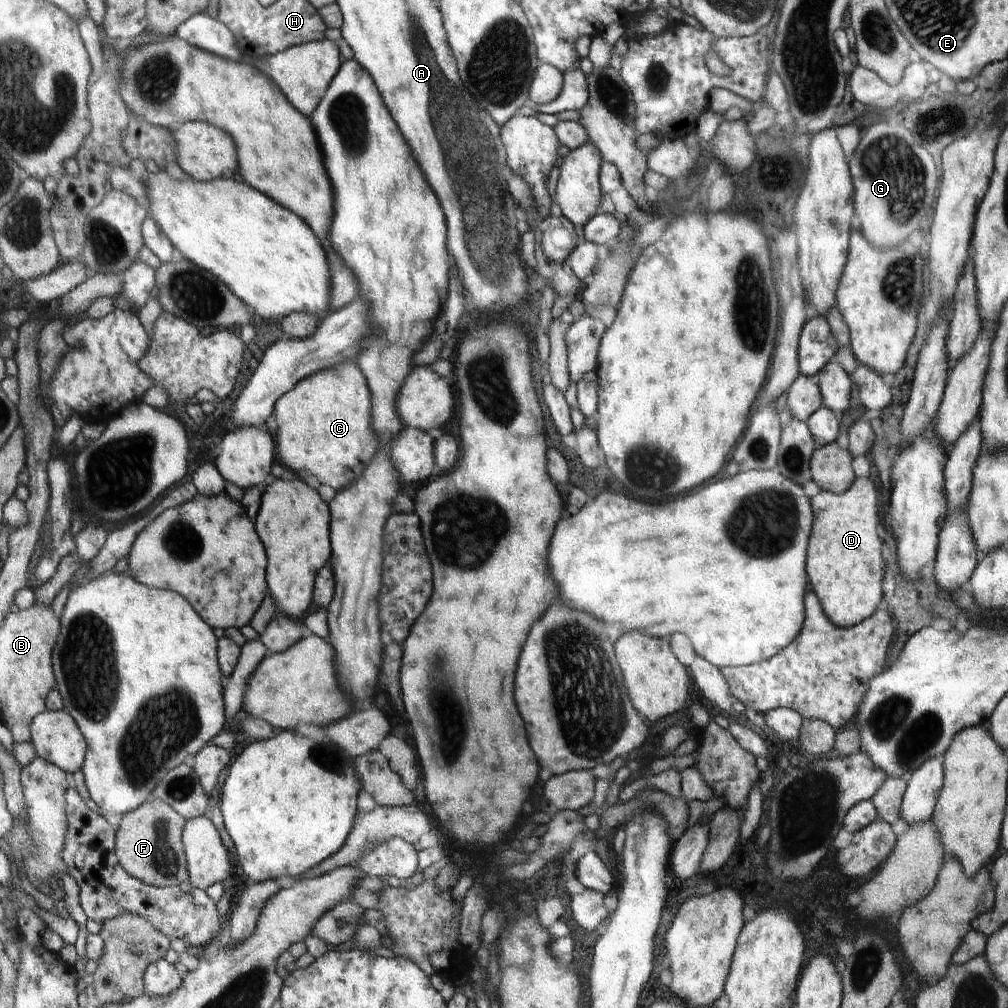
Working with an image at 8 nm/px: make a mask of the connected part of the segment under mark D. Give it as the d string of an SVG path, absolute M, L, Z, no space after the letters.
M858 478L844 494L837 495L832 491L821 491L812 497L812 506L816 506L816 530L812 530L812 550L808 550L808 574L812 574L812 588L820 598L824 598L824 606L828 606L828 618L836 622L836 626L854 626L860 620L874 614L882 600L882 568L884 558L880 550L878 538L878 508L876 508L875 483L868 479Z

